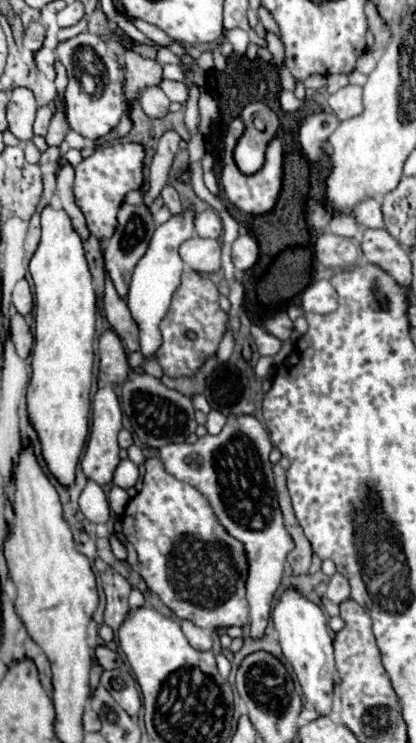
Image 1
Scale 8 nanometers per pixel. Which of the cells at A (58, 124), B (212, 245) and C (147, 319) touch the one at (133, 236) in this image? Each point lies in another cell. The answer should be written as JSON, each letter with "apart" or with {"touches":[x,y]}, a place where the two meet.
{"A":"apart","B":"apart","C":{"touches":[139,260]}}

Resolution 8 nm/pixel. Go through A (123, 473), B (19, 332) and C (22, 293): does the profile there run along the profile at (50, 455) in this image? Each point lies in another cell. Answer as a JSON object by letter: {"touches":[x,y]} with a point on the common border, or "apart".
{"A":"apart","B":{"touches":[33,339]},"C":{"touches":[34,303]}}

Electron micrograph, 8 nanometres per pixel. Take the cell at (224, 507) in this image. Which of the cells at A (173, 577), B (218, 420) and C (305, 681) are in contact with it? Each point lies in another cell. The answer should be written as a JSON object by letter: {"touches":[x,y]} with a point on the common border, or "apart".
{"A":{"touches":[220,523]},"B":{"touches":[220,430]},"C":{"touches":[270,614]}}

